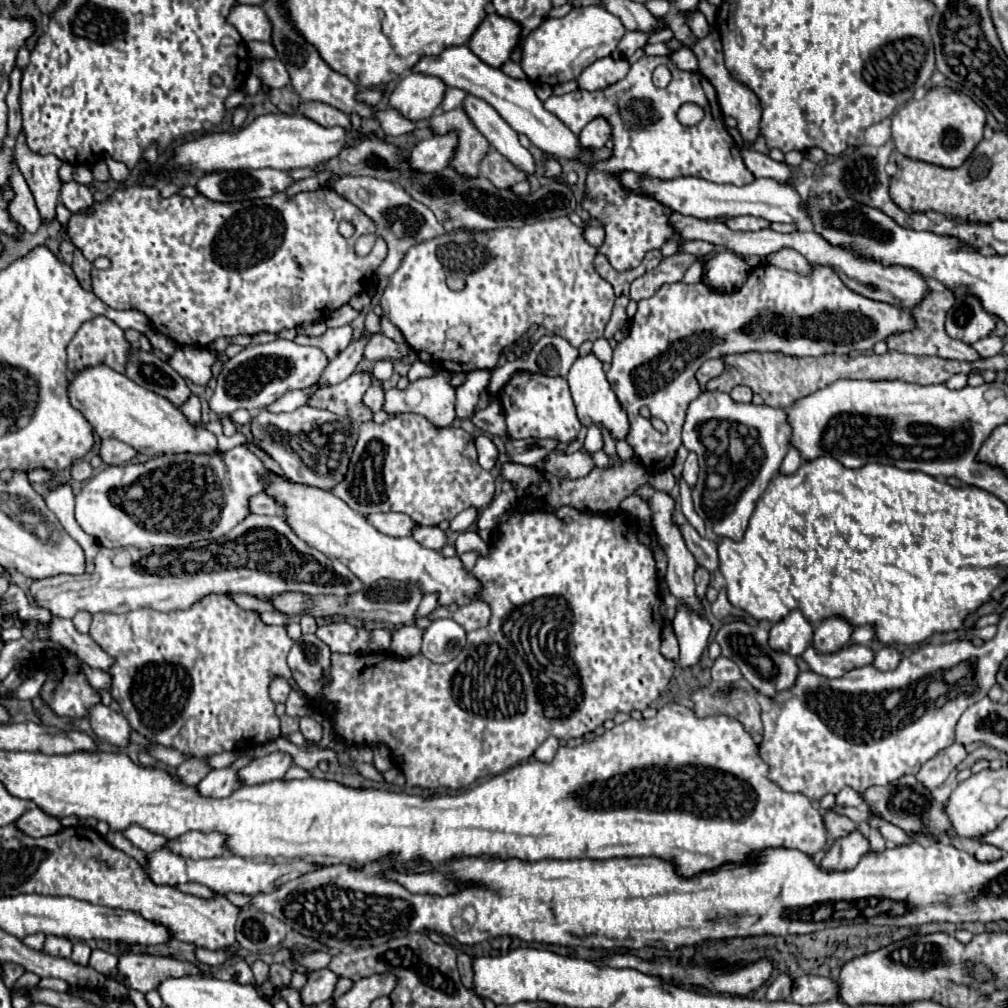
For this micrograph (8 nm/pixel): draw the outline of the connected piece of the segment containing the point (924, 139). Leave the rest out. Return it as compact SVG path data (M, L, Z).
M934 87L922 99L910 99L898 109L892 115L890 129L894 147L902 155L940 167L960 167L982 139L984 111L964 93L952 91L950 87Z

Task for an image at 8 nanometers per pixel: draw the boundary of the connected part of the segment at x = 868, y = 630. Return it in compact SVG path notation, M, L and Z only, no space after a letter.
M862 625L862 627L856 627L854 633L852 633L852 639L850 643L858 643L858 645L870 645L876 637L876 629L874 625Z

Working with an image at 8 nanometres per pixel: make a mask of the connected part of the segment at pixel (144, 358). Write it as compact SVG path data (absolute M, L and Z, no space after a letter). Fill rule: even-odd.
M134 349L126 365L126 375L134 383L152 389L154 393L170 399L178 407L182 407L190 397L186 381L168 363L164 363L160 357L152 353Z

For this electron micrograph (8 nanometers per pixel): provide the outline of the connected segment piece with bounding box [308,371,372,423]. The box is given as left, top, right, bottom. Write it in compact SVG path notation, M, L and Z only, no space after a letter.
M354 371L352 377L340 381L340 385L316 389L316 397L312 397L308 405L316 409L328 409L340 417L350 417L356 423L364 423L372 419L372 411L362 403L362 397L370 385L372 385L370 373Z

